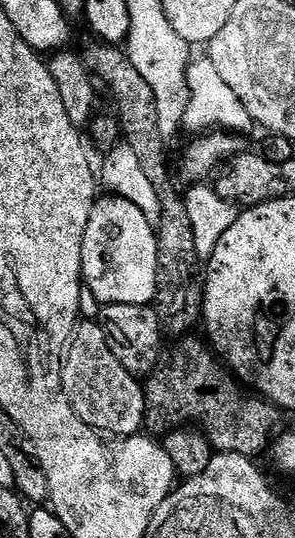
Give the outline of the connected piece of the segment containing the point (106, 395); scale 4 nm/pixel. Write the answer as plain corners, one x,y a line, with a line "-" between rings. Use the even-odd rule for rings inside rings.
81,320
77,324
72,340
66,346
62,358
60,378
64,384
64,394
74,411
92,429
116,439
135,437
145,428
146,399
144,385
137,374
126,371
108,346
106,331
99,320

